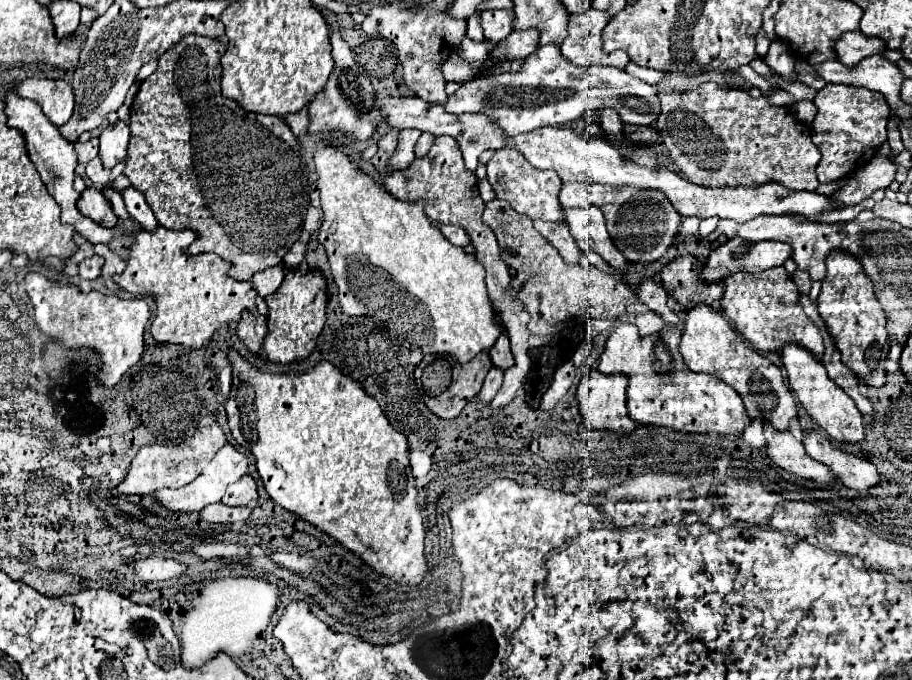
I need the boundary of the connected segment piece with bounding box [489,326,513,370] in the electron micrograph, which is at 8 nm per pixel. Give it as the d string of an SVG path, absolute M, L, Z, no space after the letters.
M501 326L501 336L493 344L493 348L489 350L489 356L491 356L493 364L499 366L501 370L513 366L513 356L511 356L511 350L509 350L509 338L507 338L507 330L503 326Z

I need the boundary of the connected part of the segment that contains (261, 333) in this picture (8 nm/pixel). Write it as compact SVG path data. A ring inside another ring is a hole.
M245 312L237 324L237 334L239 338L245 342L245 346L251 352L259 352L263 338L267 334L267 320L261 314L253 314L253 312Z

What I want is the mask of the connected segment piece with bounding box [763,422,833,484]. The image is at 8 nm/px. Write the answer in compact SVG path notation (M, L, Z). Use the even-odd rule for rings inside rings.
M763 422L765 428L765 438L767 438L767 454L771 458L773 464L777 464L779 468L801 476L801 478L811 478L817 482L831 482L833 474L831 470L813 460L803 444L799 440L793 438L793 434L789 430L781 432L781 430L773 430L773 426L769 426L769 422Z

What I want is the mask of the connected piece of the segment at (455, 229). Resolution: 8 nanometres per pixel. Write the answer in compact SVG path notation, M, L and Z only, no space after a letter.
M437 224L443 232L445 238L449 238L449 242L453 242L455 246L469 246L469 234L465 234L465 230L461 230L459 226L445 226L445 224Z

